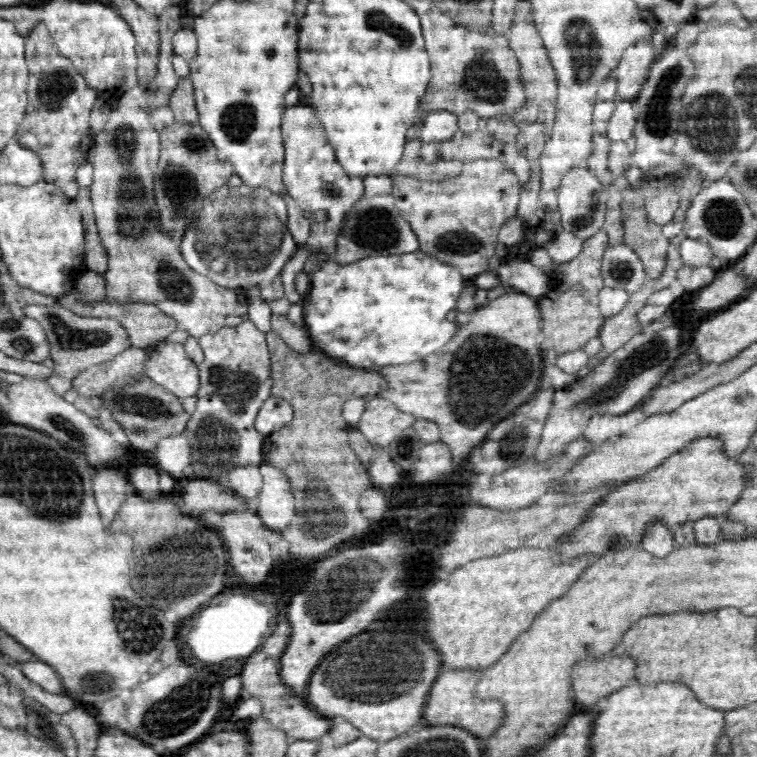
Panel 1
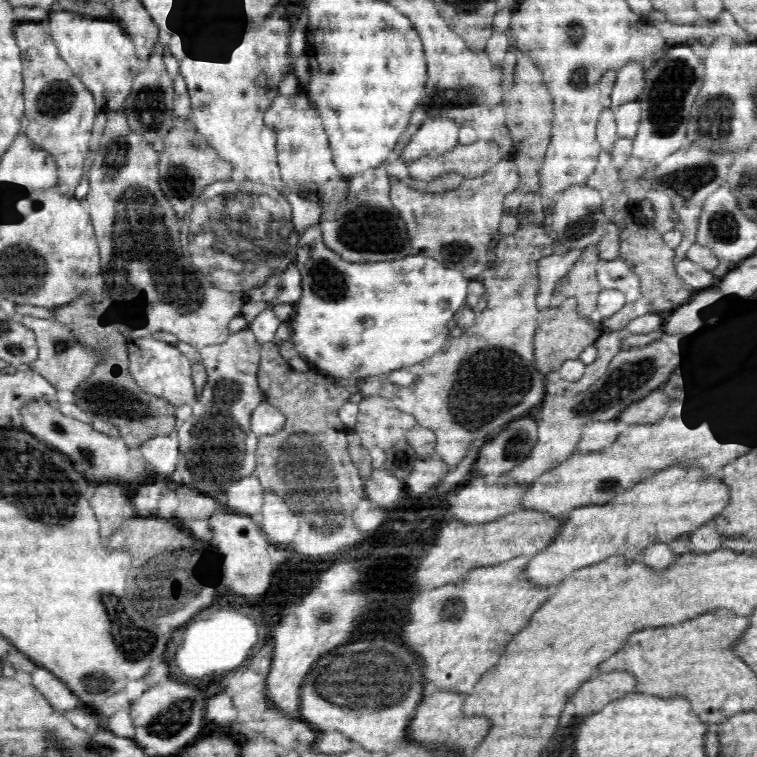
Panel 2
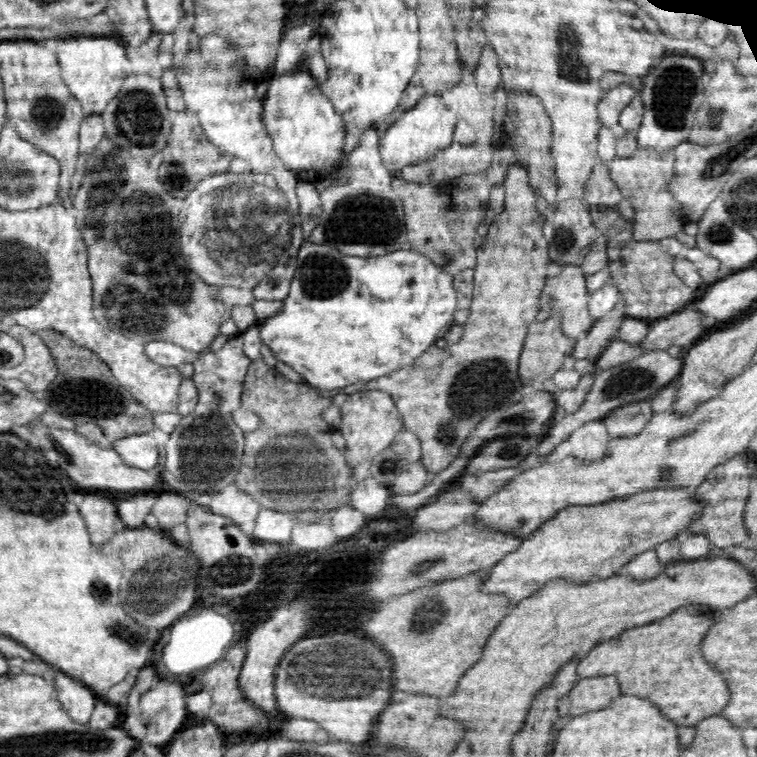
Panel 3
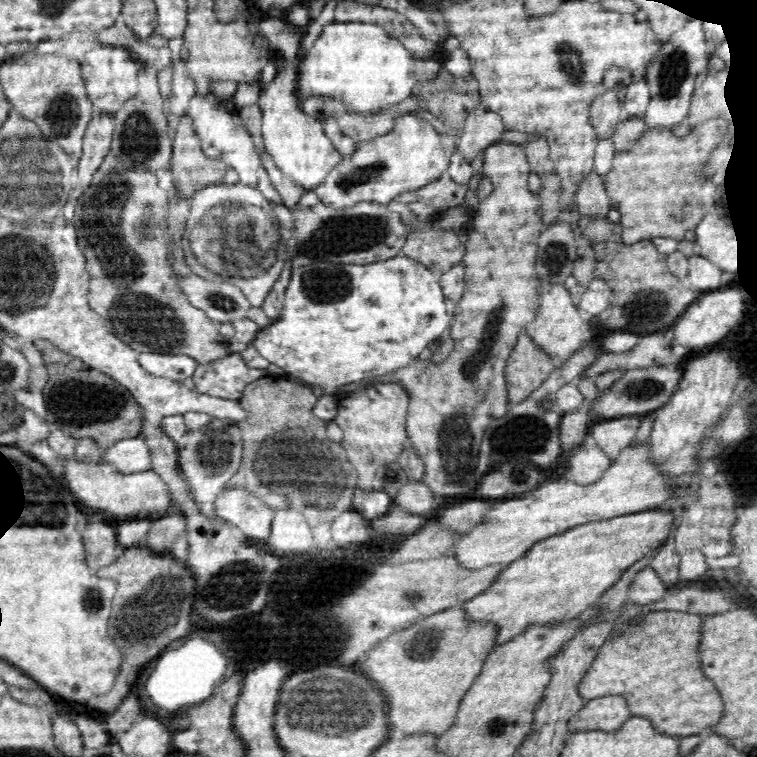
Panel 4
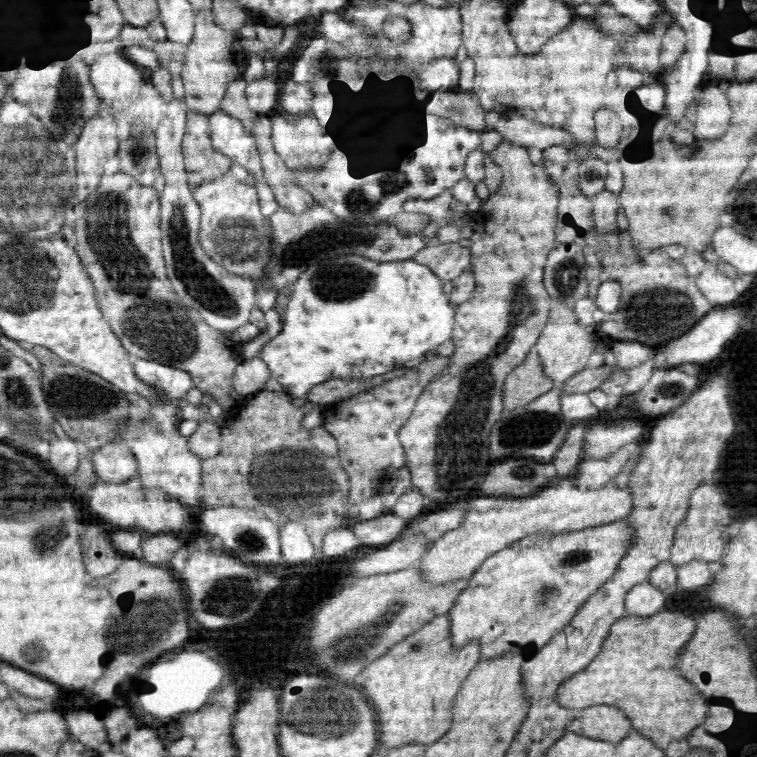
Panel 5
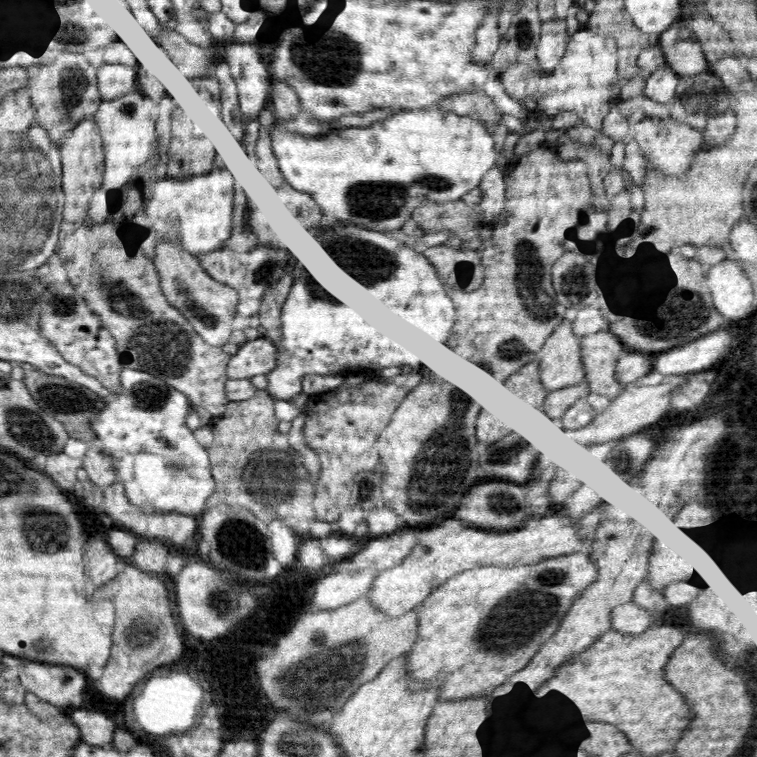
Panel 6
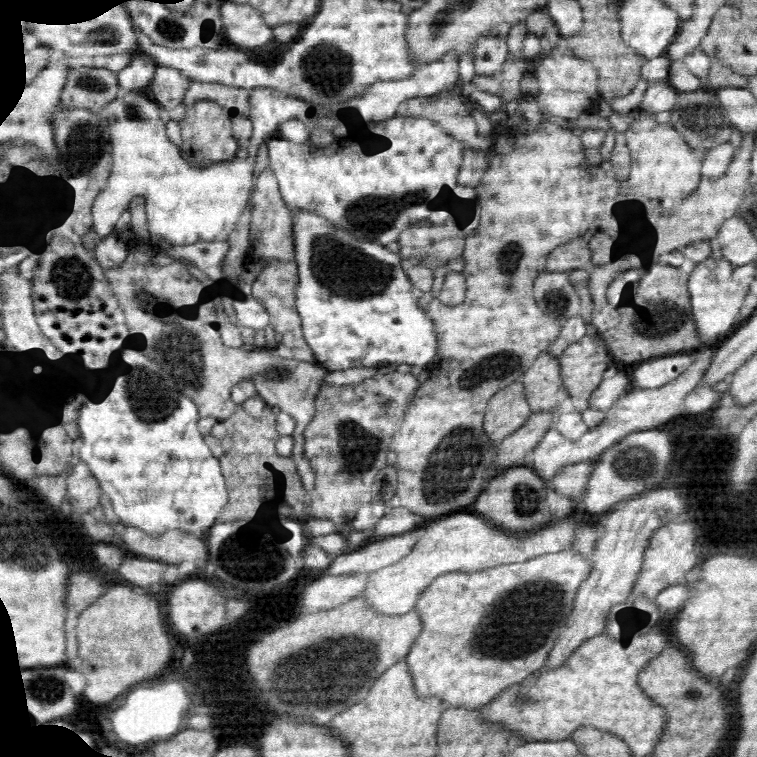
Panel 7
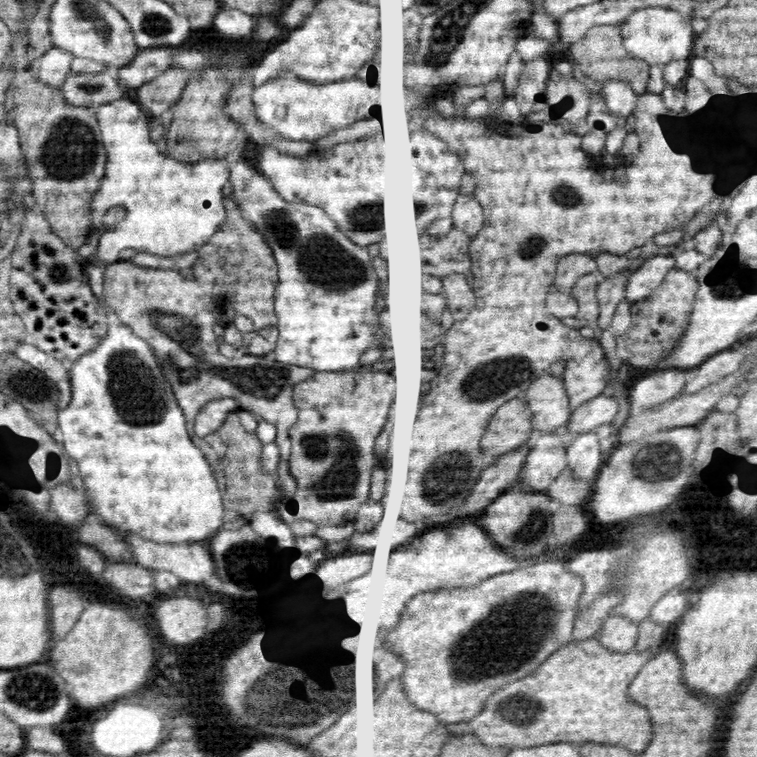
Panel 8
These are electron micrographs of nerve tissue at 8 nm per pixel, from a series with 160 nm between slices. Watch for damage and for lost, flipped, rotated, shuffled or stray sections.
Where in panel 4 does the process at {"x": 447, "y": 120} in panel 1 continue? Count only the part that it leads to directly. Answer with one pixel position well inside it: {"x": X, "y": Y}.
{"x": 413, "y": 156}

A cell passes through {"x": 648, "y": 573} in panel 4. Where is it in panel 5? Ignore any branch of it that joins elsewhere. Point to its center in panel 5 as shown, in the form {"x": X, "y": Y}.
{"x": 644, "y": 599}

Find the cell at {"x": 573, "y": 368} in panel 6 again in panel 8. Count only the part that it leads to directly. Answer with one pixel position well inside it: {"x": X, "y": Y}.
{"x": 550, "y": 403}

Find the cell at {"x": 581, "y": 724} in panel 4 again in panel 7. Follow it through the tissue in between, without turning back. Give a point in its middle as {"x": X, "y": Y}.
{"x": 610, "y": 755}

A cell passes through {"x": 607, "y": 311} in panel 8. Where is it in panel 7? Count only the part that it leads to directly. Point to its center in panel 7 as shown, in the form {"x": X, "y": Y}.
{"x": 701, "y": 218}

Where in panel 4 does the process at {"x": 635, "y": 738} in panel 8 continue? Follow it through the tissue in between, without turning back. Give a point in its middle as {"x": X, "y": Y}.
{"x": 658, "y": 666}

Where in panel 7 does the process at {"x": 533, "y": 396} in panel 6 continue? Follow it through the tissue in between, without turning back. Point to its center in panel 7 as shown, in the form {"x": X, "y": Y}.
{"x": 506, "y": 413}

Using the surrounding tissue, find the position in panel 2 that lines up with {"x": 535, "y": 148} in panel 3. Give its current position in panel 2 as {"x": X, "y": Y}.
{"x": 542, "y": 157}

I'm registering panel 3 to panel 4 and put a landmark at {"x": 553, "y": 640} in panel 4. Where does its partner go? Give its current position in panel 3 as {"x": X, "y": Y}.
{"x": 544, "y": 629}

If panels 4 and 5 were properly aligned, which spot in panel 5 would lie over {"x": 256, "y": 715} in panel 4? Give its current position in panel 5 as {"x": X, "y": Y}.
{"x": 266, "y": 711}

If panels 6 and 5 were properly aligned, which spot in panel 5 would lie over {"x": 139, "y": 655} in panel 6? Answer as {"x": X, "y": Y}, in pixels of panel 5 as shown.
{"x": 133, "y": 655}

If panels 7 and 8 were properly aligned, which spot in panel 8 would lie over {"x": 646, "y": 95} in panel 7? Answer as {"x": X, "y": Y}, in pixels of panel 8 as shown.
{"x": 655, "y": 95}

